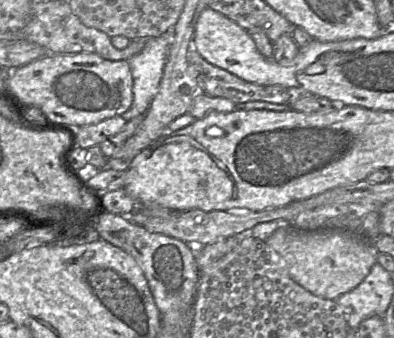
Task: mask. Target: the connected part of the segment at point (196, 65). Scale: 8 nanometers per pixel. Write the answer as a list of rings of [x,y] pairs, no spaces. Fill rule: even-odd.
[[[192,39],[186,58],[188,64],[194,69],[194,76],[200,93],[205,93],[211,97],[225,98],[233,103],[242,104],[249,101],[266,101],[274,104],[290,105],[305,97],[313,96],[308,91],[298,87],[285,87],[280,85],[258,85],[247,82],[228,71],[221,69],[207,62],[193,47]]]

